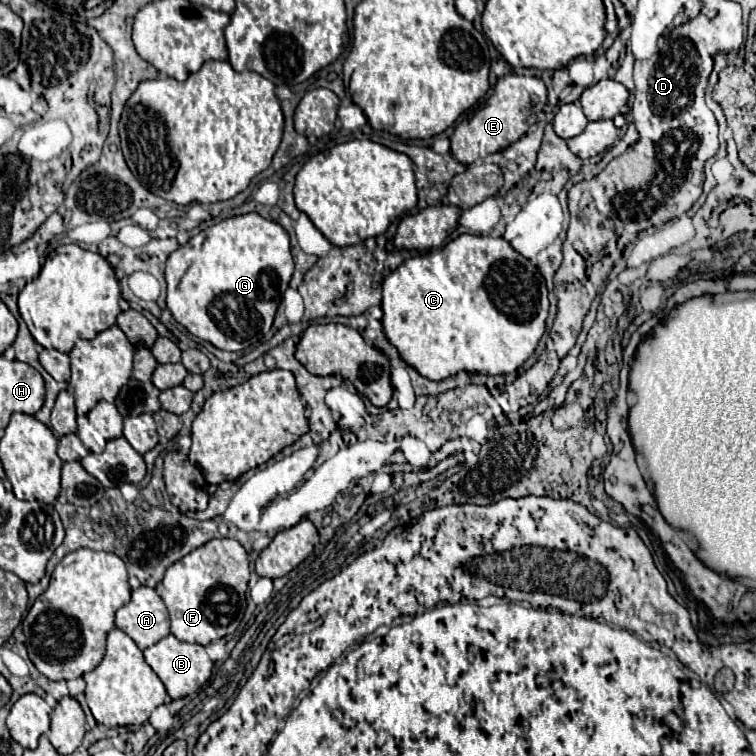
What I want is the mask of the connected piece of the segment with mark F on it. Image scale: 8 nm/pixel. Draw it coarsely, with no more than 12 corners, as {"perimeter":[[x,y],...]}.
{"perimeter":[[215,538],[161,582],[171,634],[211,644],[243,620],[249,558]]}

